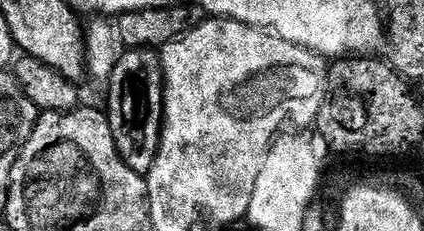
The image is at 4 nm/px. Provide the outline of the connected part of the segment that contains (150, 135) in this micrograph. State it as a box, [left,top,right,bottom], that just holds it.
[108,47,164,176]

